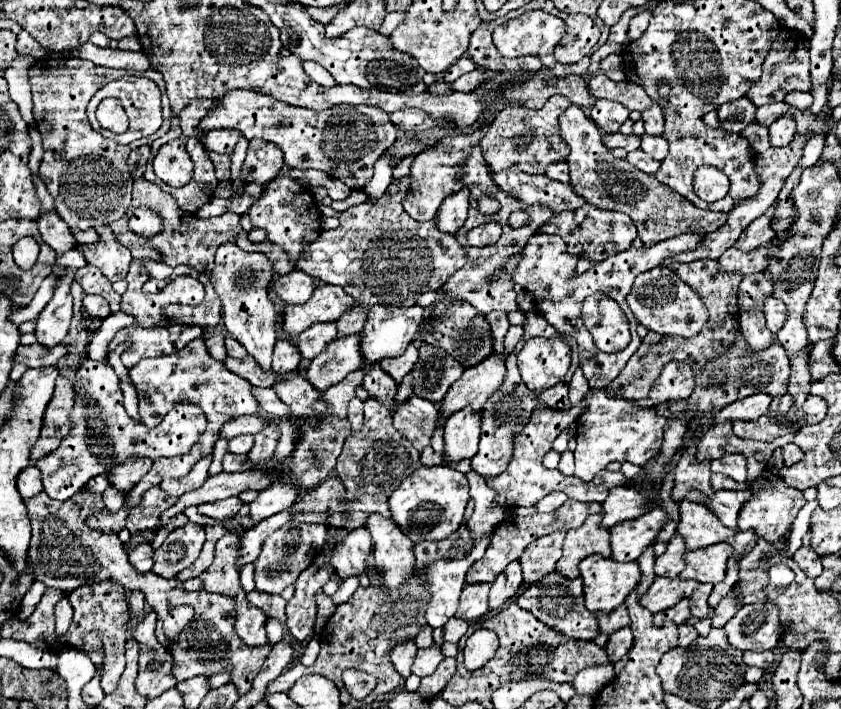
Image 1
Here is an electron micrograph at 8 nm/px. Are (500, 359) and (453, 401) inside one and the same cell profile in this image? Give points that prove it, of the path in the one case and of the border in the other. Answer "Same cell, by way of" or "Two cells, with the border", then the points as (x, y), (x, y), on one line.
Same cell, by way of (475, 382)

